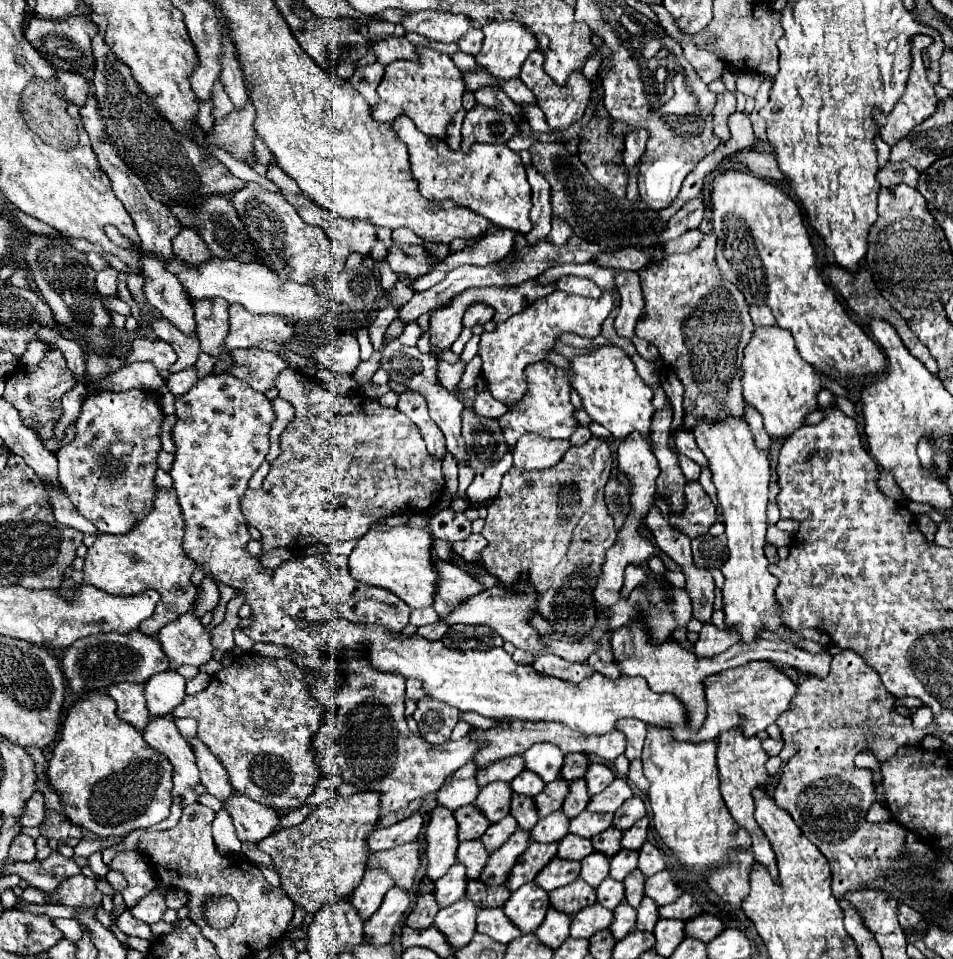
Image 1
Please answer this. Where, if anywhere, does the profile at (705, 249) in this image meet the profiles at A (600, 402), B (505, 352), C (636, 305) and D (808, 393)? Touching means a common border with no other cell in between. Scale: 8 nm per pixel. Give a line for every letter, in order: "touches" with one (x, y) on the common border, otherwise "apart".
A: apart
B: apart
C: touches (643, 299)
D: touches (741, 366)

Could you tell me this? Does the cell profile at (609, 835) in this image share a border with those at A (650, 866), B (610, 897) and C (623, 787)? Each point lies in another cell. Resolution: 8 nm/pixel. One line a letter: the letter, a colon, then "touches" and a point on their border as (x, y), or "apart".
A: apart
B: apart
C: apart

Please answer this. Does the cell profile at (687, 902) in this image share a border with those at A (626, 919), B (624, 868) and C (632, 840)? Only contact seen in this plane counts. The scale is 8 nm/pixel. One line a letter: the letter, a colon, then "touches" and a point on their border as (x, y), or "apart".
A: apart
B: apart
C: apart

